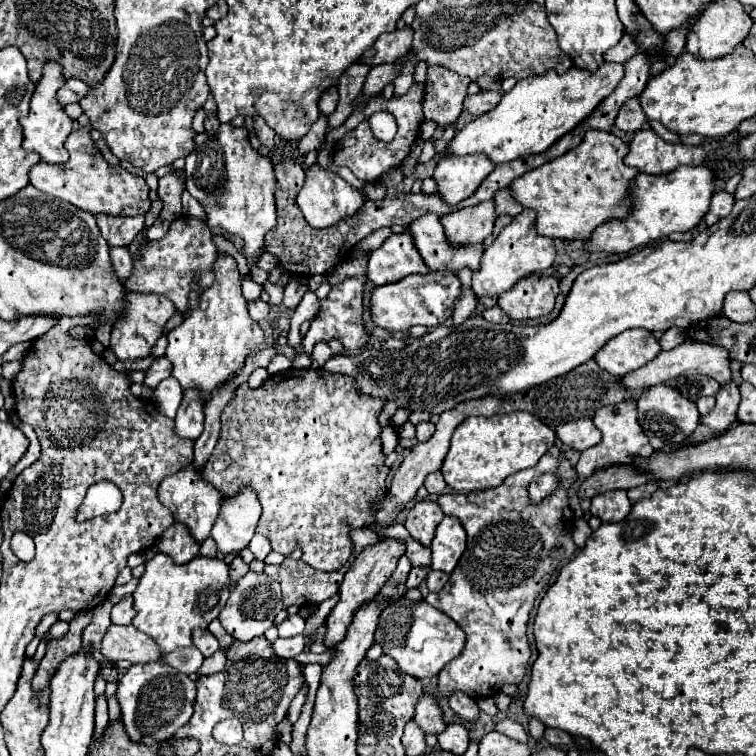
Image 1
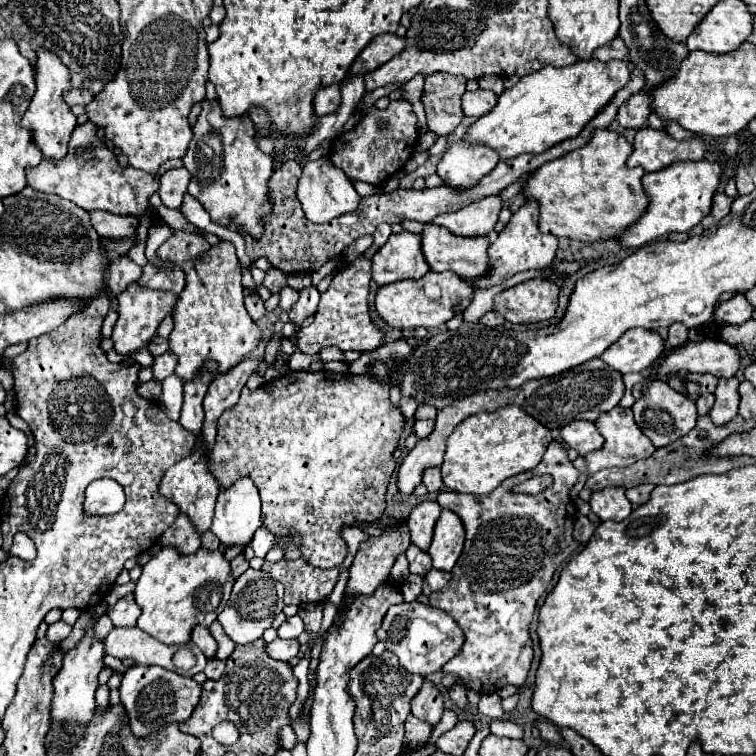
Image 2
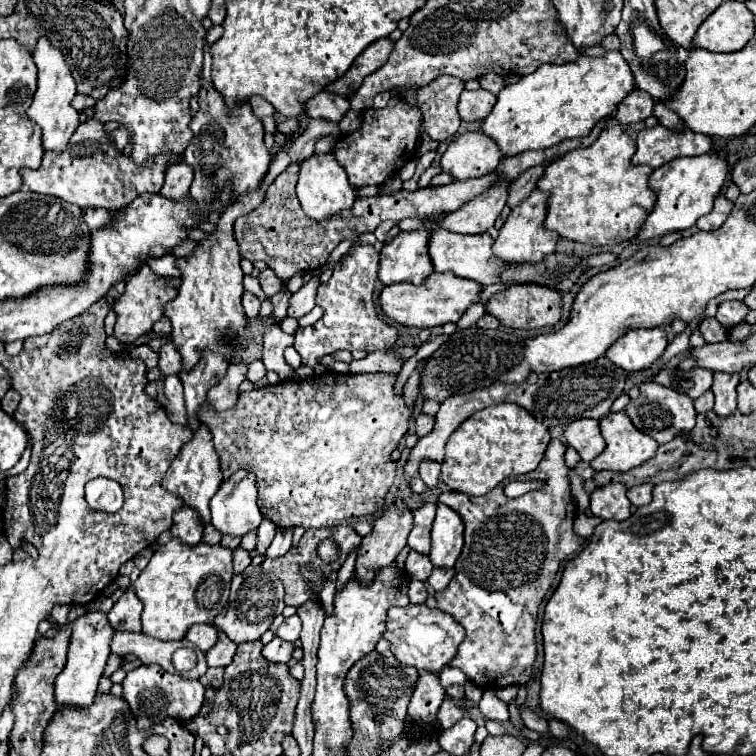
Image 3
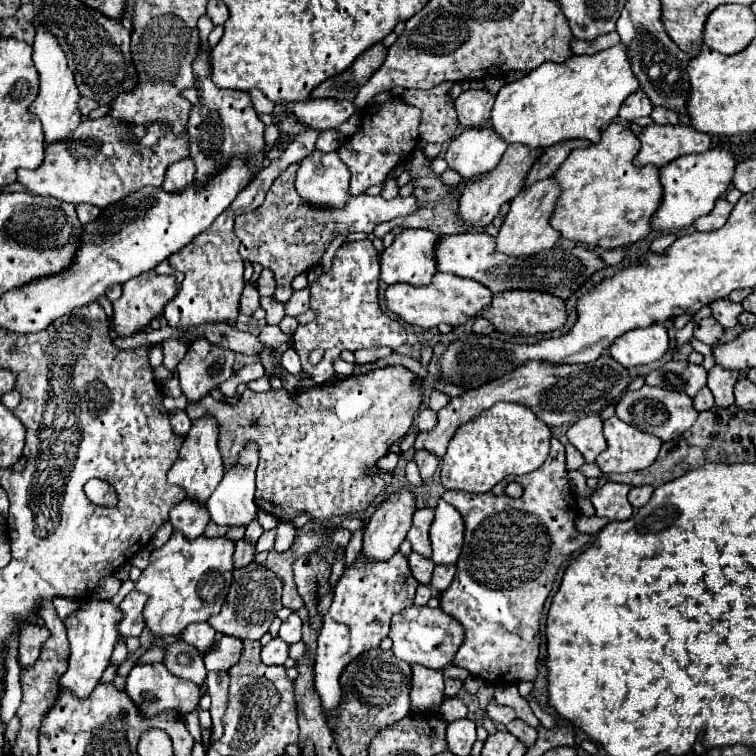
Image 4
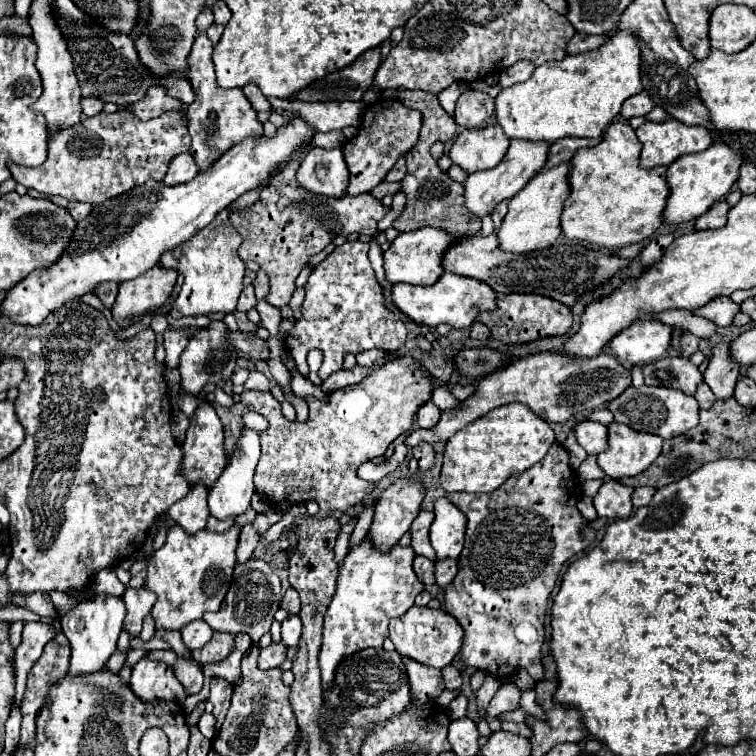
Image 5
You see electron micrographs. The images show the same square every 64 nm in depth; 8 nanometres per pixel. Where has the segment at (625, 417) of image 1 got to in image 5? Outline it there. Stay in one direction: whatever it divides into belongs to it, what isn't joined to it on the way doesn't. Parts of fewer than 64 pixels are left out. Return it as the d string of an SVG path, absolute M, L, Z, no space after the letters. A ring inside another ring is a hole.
M608 424L608 450L598 454L598 466L610 476L636 476L646 470L662 450L662 438L636 432L626 424Z

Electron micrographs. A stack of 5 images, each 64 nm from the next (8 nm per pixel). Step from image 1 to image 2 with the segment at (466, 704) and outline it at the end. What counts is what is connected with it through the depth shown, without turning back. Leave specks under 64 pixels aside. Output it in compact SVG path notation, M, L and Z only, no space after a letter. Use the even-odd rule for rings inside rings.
M452 686L448 690L450 694L450 700L460 708L460 710L466 710L468 708L468 698L466 698L466 690L462 686Z

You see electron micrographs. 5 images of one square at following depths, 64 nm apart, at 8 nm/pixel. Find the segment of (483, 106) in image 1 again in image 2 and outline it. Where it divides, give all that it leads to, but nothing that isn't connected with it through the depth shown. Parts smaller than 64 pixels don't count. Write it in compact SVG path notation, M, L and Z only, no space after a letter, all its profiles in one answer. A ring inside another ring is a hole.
M476 90L476 92L466 92L462 98L462 110L466 116L480 118L486 112L490 112L498 102L498 96L490 90Z

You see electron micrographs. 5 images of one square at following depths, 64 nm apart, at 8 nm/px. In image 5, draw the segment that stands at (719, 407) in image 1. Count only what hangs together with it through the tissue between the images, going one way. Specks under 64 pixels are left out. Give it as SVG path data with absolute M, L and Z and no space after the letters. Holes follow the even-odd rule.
M718 344L712 354L712 362L704 372L704 382L712 388L718 400L728 400L734 394L738 380L738 364L728 360L728 344Z

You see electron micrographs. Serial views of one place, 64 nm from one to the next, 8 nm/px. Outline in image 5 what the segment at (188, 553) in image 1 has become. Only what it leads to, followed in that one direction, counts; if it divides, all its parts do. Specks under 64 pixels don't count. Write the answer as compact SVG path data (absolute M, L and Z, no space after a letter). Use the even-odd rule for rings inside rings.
M192 488L184 500L178 500L170 510L168 518L174 524L180 524L188 534L196 534L206 528L206 520L210 516L206 504L206 488Z

